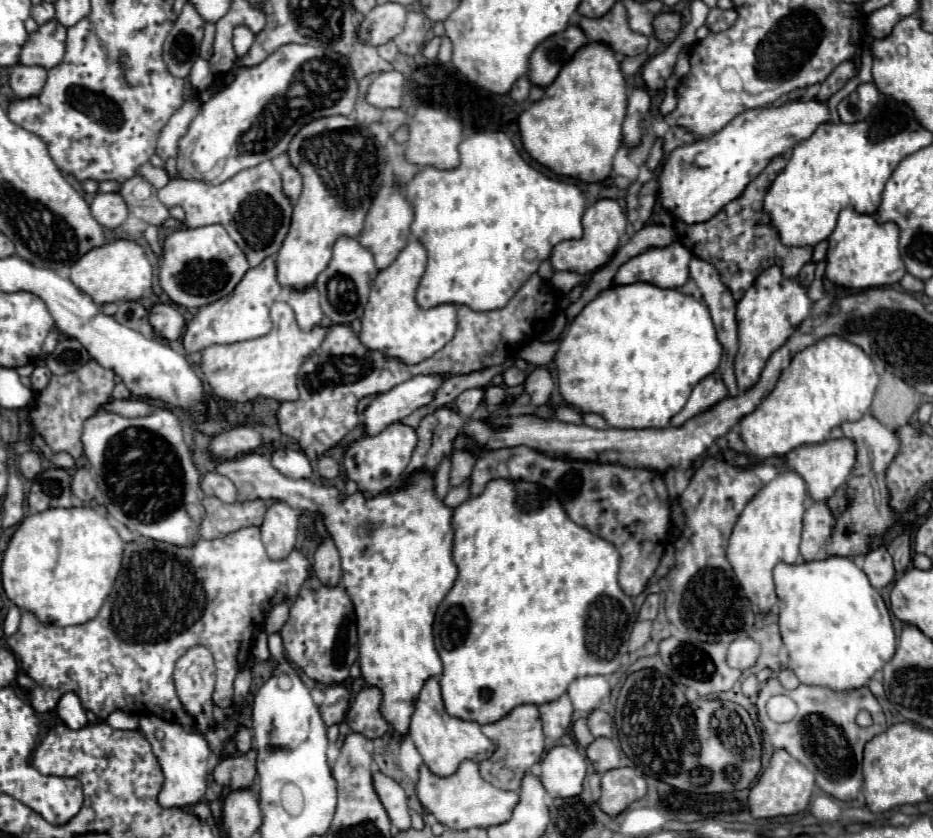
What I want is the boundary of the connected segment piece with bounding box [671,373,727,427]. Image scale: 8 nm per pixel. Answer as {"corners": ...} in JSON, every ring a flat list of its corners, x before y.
{"corners":[[713,373,713,375,705,377,701,383,695,385,689,401,671,419,671,425,681,427,681,423,693,419,693,415,701,415,701,411,709,411,709,407,713,407,713,403,719,403,725,397,727,397,727,389,725,389,719,373]]}

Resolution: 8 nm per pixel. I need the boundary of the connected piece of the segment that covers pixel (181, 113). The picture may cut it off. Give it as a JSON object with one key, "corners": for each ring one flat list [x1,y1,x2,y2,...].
{"corners":[[193,99,189,103,185,103,171,119,169,123,163,127,159,139,157,139,157,155,161,159,169,159,177,155,177,141,187,133,187,127,191,123,191,119,197,115,201,103,199,99]]}

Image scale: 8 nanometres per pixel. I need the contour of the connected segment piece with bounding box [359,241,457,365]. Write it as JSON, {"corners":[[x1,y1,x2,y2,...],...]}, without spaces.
{"corners":[[411,241,387,269,379,271,373,281,369,303,361,317,359,339,371,351,381,351,387,359,401,359,401,363,421,363,435,351,445,347,455,335,457,309,455,305,439,305,433,309,419,309,415,303,415,289,425,271,425,249,419,241]]}

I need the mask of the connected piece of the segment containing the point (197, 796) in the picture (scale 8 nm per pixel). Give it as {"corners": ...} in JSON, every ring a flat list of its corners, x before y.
{"corners":[[143,715,139,729,151,743,153,753,163,769,163,787,159,791,161,807,191,807,197,805,207,789,207,761,209,761,209,741,197,731,187,731,179,723,163,721,155,715]]}

